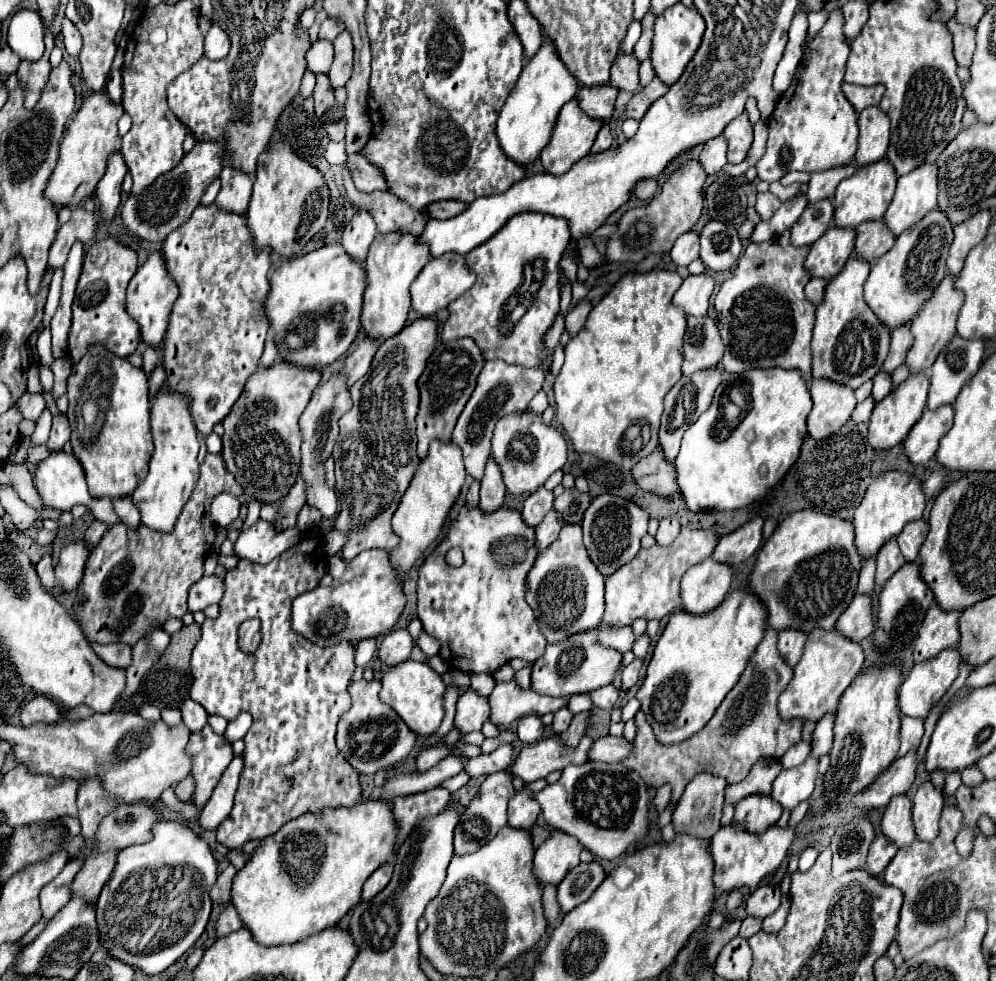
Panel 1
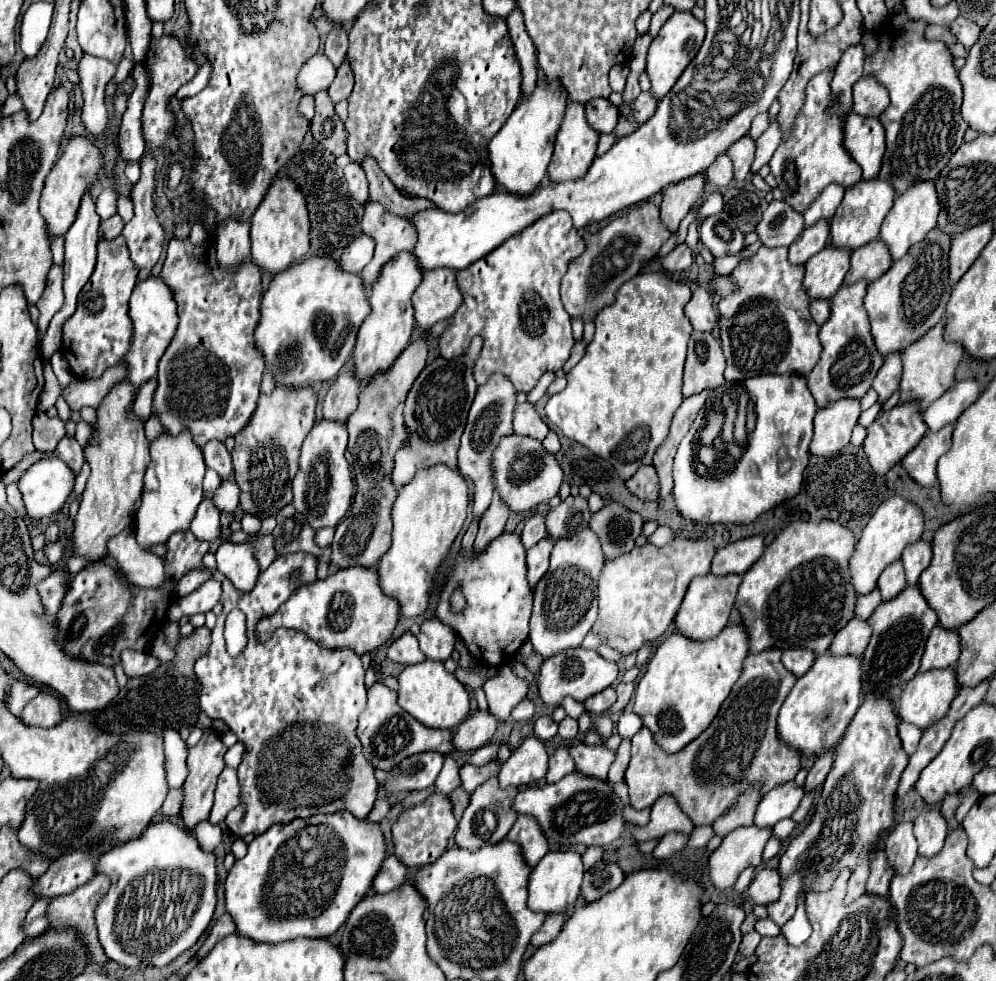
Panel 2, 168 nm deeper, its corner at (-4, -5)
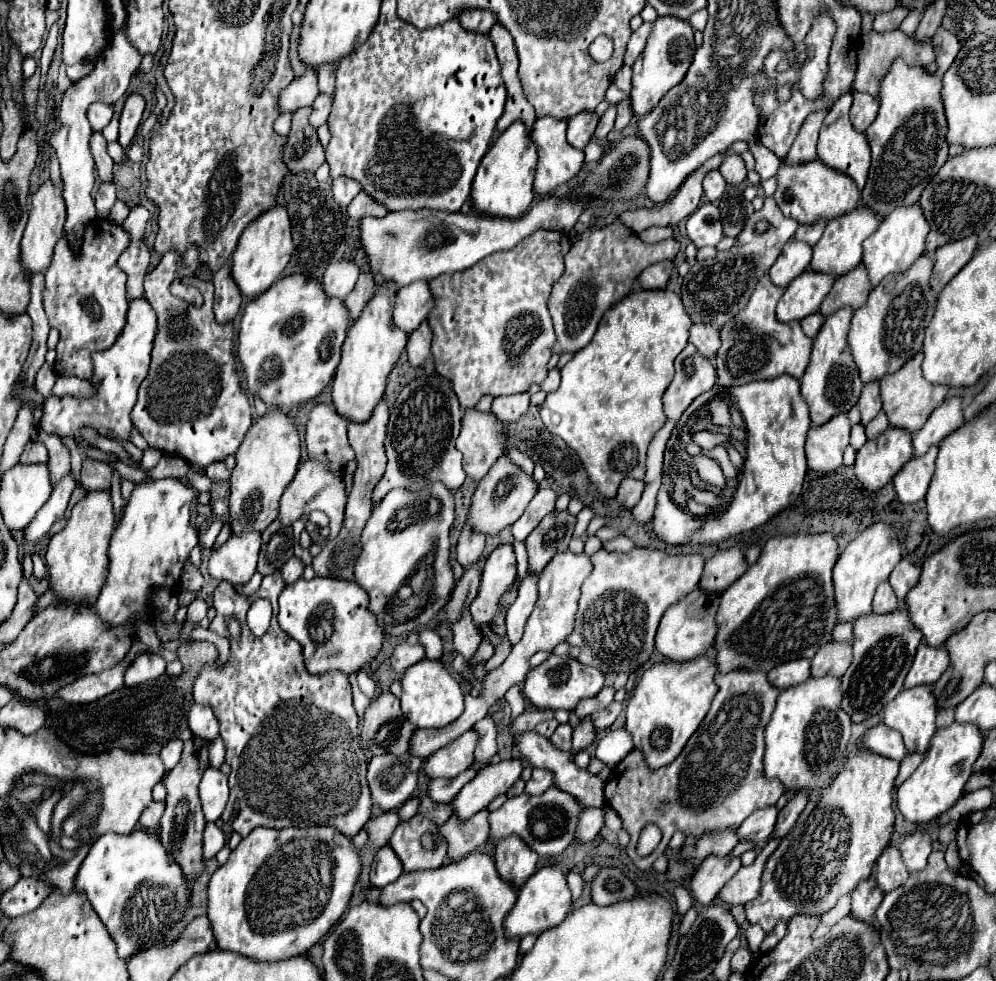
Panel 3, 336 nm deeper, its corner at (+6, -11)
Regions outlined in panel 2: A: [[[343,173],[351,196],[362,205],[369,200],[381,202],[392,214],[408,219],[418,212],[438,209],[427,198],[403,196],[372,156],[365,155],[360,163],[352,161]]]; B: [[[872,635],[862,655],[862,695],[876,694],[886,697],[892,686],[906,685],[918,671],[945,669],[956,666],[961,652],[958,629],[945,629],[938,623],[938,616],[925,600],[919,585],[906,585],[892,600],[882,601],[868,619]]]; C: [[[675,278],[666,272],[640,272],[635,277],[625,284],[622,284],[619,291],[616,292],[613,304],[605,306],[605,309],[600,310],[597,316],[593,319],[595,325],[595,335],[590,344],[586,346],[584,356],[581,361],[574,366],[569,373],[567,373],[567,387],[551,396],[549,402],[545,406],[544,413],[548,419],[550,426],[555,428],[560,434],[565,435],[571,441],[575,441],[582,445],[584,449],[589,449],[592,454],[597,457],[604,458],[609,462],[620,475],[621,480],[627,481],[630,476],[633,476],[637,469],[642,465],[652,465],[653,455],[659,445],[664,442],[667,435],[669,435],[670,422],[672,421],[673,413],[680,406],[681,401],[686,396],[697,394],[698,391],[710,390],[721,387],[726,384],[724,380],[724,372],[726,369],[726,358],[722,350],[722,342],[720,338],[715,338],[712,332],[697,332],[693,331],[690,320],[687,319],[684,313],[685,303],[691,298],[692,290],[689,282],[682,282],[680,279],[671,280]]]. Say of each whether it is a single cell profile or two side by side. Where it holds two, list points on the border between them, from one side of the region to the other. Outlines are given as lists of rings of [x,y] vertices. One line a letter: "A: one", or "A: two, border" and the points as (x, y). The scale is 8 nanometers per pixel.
A: two, border (360, 163), (368, 184), (369, 199)
B: two, border (938, 623), (930, 630), (925, 639), (919, 660), (920, 670)
C: two, border (692, 330), (687, 342), (681, 378), (681, 395), (683, 397)

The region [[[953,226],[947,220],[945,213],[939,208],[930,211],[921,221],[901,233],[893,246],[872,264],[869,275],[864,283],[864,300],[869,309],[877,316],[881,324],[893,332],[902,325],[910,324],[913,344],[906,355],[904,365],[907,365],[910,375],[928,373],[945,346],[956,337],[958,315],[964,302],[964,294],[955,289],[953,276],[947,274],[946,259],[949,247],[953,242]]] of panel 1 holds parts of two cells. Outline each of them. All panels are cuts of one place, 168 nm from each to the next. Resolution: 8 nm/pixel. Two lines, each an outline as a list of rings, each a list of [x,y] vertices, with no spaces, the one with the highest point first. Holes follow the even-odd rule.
[[[939,208],[901,233],[893,246],[872,264],[864,283],[864,300],[881,324],[893,332],[912,323],[947,274],[946,259],[953,242],[953,226]]]
[[[946,274],[941,284],[934,289],[929,301],[926,301],[920,313],[910,323],[910,333],[913,335],[913,344],[906,355],[904,365],[907,365],[910,375],[928,373],[945,346],[956,337],[958,315],[964,302],[964,294],[954,287],[955,279]]]

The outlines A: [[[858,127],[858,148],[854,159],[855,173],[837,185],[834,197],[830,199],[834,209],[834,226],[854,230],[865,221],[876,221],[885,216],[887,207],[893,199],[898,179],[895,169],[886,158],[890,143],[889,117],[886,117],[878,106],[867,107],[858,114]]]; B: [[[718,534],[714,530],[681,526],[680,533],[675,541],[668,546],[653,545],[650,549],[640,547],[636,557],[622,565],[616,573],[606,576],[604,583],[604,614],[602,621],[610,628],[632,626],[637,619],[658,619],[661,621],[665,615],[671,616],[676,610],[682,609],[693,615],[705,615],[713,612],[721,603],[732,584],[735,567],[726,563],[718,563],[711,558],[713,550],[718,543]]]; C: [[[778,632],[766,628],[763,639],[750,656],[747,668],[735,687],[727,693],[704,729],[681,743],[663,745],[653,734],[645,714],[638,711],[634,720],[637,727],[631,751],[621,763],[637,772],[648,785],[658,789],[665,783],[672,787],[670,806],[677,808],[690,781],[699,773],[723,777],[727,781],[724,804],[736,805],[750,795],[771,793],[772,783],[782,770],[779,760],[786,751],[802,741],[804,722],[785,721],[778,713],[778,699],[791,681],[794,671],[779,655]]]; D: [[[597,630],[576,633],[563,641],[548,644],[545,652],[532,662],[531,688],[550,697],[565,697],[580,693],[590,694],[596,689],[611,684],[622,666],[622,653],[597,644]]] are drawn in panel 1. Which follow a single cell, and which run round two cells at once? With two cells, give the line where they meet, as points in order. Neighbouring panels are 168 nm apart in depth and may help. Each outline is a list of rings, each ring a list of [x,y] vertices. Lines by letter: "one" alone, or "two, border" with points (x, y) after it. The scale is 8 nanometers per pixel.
A: two, border (885, 158), (870, 163), (856, 168)
B: two, border (710, 558), (707, 557), (693, 564), (683, 574), (679, 583), (681, 608)
C: two, border (778, 760), (772, 757), (762, 757), (743, 778), (728, 784)
D: one

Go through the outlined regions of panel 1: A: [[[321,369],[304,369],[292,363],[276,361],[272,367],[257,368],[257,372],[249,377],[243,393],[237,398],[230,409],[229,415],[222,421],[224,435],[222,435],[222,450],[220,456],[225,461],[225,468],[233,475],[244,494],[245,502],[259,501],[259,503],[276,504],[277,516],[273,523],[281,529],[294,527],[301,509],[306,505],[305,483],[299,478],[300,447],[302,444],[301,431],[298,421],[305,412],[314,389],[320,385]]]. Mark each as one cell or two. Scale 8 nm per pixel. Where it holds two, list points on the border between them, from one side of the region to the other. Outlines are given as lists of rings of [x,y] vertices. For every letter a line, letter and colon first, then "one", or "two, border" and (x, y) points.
A: two, border (298, 476), (286, 495), (276, 504)

